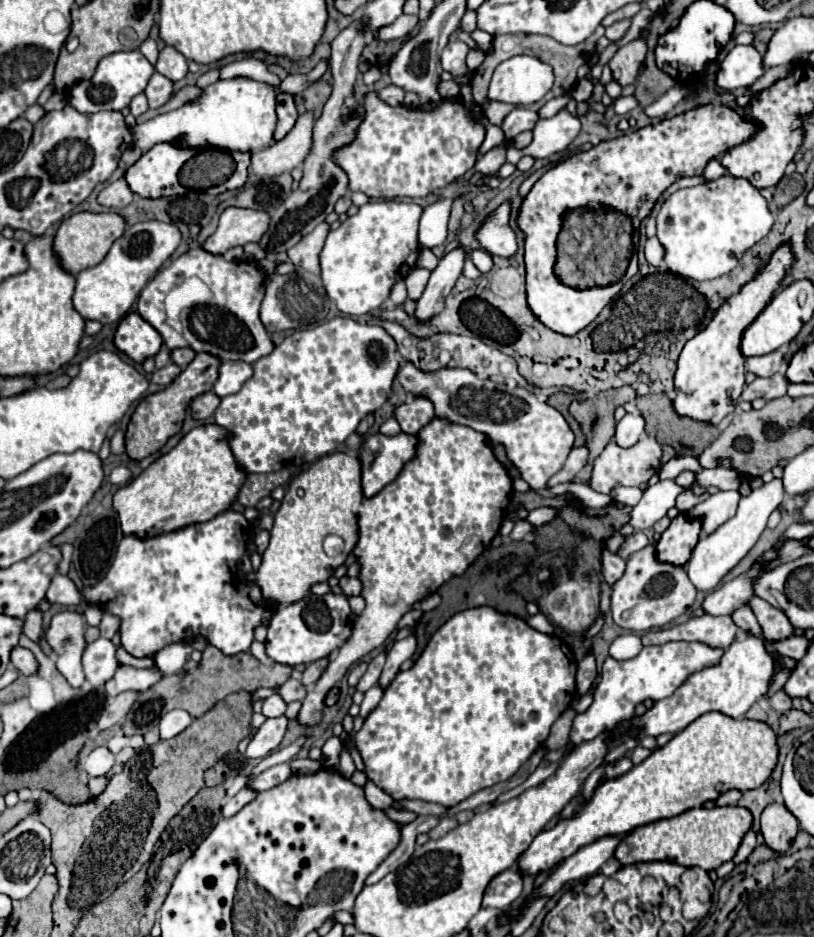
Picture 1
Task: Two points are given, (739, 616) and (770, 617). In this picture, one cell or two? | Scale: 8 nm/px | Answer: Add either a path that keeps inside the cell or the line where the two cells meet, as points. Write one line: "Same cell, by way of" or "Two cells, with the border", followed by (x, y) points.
Two cells, with the border (748, 604), (749, 607), (752, 609), (752, 612), (756, 615), (756, 618), (758, 619), (758, 624), (761, 628), (761, 635)

